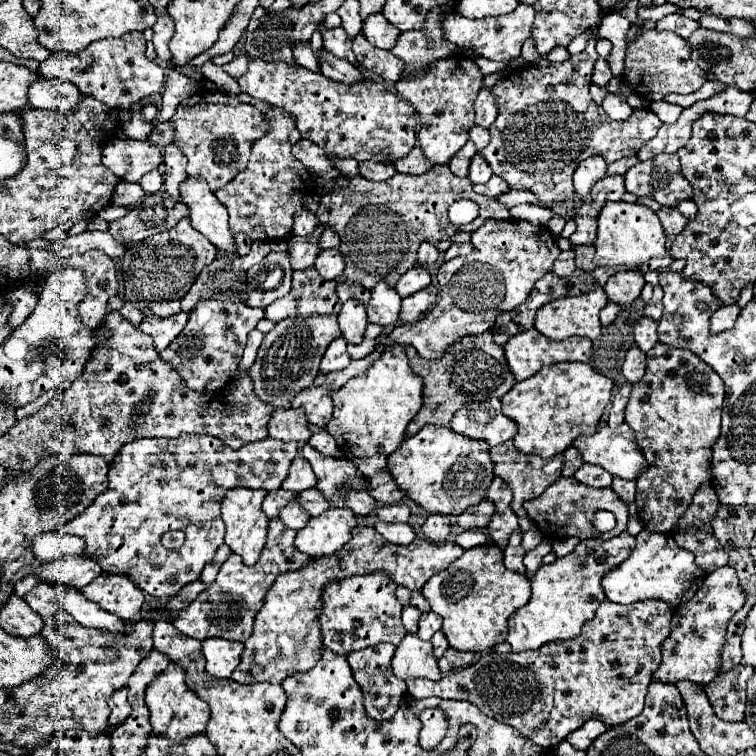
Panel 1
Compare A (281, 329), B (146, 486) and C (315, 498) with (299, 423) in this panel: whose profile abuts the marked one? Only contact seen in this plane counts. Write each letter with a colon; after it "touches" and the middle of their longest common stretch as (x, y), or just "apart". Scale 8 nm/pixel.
A: touches (283, 408)
B: touches (281, 440)
C: apart

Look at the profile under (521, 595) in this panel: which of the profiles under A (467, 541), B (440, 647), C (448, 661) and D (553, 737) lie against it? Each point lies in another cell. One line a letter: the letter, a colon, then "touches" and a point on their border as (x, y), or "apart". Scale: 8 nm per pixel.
A: touches (475, 546)
B: touches (446, 637)
C: touches (463, 650)
D: touches (484, 650)

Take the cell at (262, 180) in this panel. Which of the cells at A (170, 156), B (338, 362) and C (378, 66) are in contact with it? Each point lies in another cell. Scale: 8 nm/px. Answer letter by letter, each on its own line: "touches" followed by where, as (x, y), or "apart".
A: apart
B: apart
C: apart

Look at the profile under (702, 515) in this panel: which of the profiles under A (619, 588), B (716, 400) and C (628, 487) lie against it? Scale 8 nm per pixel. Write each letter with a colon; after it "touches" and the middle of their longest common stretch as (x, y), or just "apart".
A: touches (689, 551)
B: touches (689, 506)
C: apart

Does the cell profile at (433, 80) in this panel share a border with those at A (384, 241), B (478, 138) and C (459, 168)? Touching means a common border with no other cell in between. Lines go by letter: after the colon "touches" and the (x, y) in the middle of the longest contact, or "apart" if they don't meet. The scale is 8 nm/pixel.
A: touches (442, 164)
B: touches (468, 131)
C: touches (457, 151)

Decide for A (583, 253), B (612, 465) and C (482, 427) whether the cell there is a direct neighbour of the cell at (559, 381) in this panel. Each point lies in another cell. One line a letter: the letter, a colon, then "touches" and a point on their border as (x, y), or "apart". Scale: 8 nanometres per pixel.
A: apart
B: touches (584, 435)
C: touches (508, 417)

